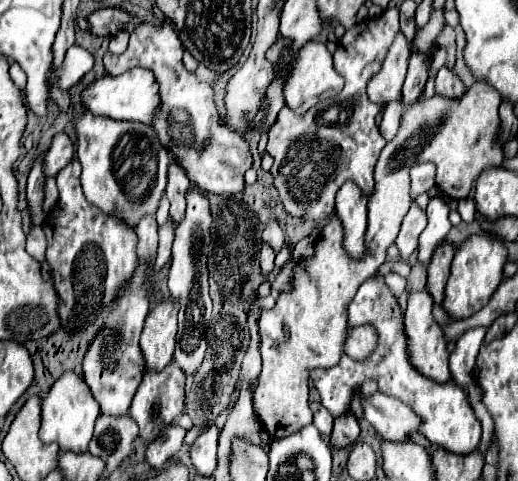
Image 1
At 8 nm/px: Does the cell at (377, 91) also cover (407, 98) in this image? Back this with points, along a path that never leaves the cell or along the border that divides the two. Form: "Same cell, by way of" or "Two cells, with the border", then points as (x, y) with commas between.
Two cells, with the border (401, 100), (401, 90), (407, 75), (409, 60), (414, 49)

